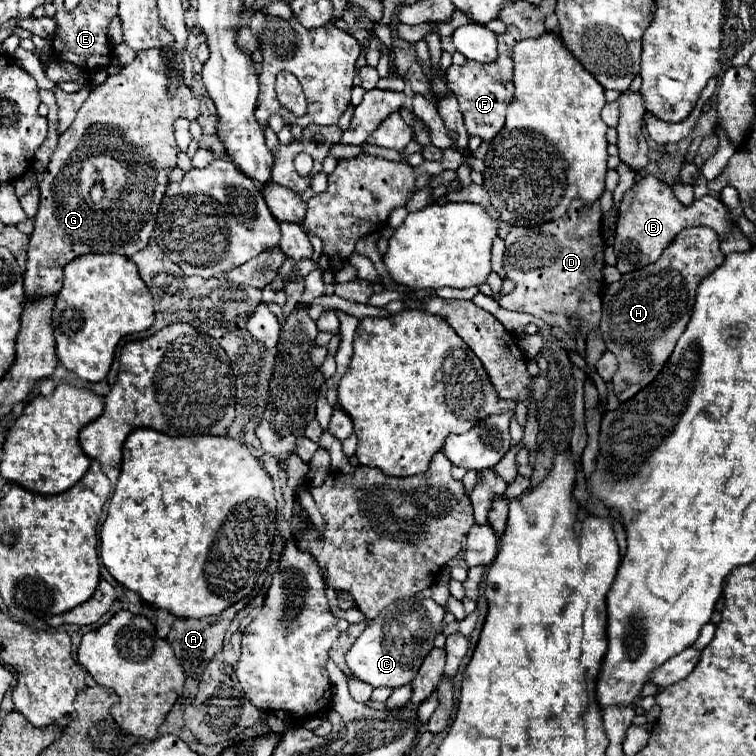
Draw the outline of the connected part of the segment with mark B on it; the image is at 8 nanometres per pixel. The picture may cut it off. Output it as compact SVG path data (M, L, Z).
M643 175L621 199L617 209L617 227L615 227L615 255L617 255L617 269L621 273L645 267L659 259L663 249L675 239L681 229L707 225L717 231L719 237L729 237L735 233L735 223L731 221L727 207L711 197L705 195L691 205L681 205L673 195L673 189L657 179L655 175Z

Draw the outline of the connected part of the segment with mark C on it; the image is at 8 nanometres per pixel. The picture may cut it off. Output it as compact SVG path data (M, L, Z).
M399 599L385 607L381 615L369 621L367 629L345 653L345 661L351 675L369 683L371 687L401 687L413 681L417 669L421 667L425 655L433 649L433 639L437 627L445 617L445 607L437 605L433 599Z

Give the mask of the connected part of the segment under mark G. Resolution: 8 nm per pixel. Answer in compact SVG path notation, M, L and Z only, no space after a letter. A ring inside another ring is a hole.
M159 49L139 51L131 65L125 65L119 75L107 77L103 85L89 93L89 99L79 109L73 125L59 135L57 149L43 171L39 181L41 205L35 217L35 229L29 241L29 257L25 271L25 299L51 297L59 293L63 281L63 267L77 255L85 253L119 253L131 257L135 251L143 249L155 227L155 215L161 197L167 189L167 175L177 165L177 141L173 135L173 123L179 117L195 119L199 117L199 99L191 93L187 85L179 85L175 95L167 95L167 75ZM131 153L141 157L141 179L137 179L137 161L123 159ZM101 181L105 187L105 199L91 203L89 189L93 183Z

